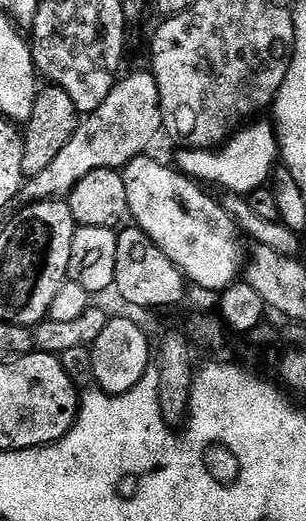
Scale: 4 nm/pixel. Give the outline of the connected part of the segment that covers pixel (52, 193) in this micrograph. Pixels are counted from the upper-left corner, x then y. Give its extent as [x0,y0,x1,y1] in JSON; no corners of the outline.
[20,72,163,202]

